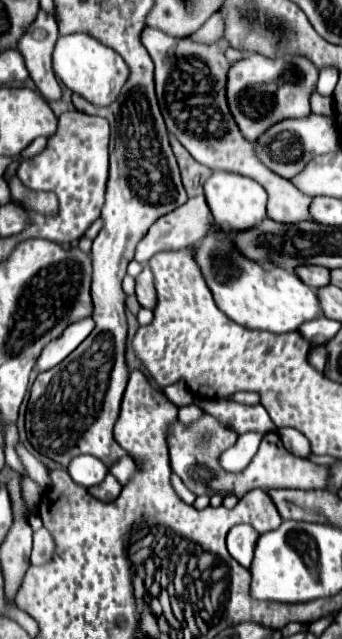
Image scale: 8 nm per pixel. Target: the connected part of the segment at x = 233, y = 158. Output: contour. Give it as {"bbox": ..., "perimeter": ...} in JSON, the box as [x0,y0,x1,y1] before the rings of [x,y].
{"bbox":[140,28,312,224],"perimeter":[[[144,28],[140,34],[142,44],[156,64],[156,96],[168,124],[168,130],[180,140],[180,144],[198,160],[200,164],[212,170],[238,172],[248,176],[264,186],[268,192],[268,216],[276,222],[292,224],[312,220],[308,214],[312,198],[302,194],[294,184],[286,178],[280,178],[272,170],[268,170],[254,154],[254,144],[248,142],[226,104],[226,72],[230,62],[224,58],[224,50],[228,44],[218,40],[212,46],[194,44],[184,38],[174,38],[158,28]]]}

